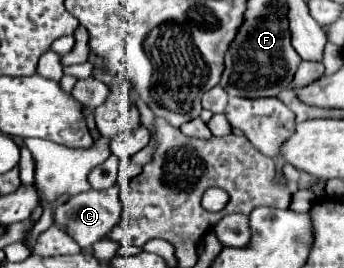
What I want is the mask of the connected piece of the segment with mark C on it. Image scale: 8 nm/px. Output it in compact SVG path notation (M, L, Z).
M109 187L105 191L85 191L79 195L73 195L67 203L57 205L53 219L59 227L63 227L83 249L91 247L95 241L107 237L107 231L111 231L111 227L115 227L115 223L119 223L119 215L123 213L123 205L119 199L119 187Z

